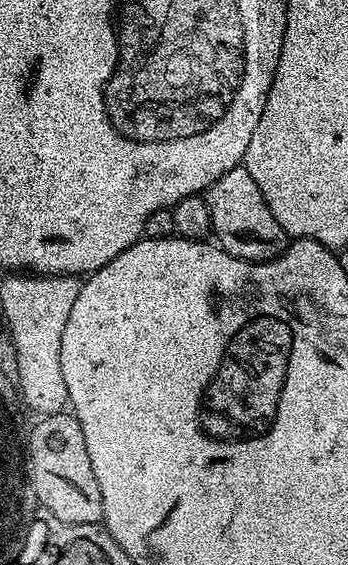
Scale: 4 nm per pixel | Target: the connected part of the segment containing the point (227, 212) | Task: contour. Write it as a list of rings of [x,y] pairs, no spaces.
[[[239,165],[224,173],[224,177],[217,179],[205,191],[204,198],[210,210],[210,230],[213,238],[217,246],[230,255],[253,263],[262,263],[266,259],[277,259],[278,254],[286,248],[286,231],[280,229],[280,221],[272,217],[272,209],[268,209],[264,193],[260,193],[256,181],[252,181],[252,173],[248,173],[245,166]]]

